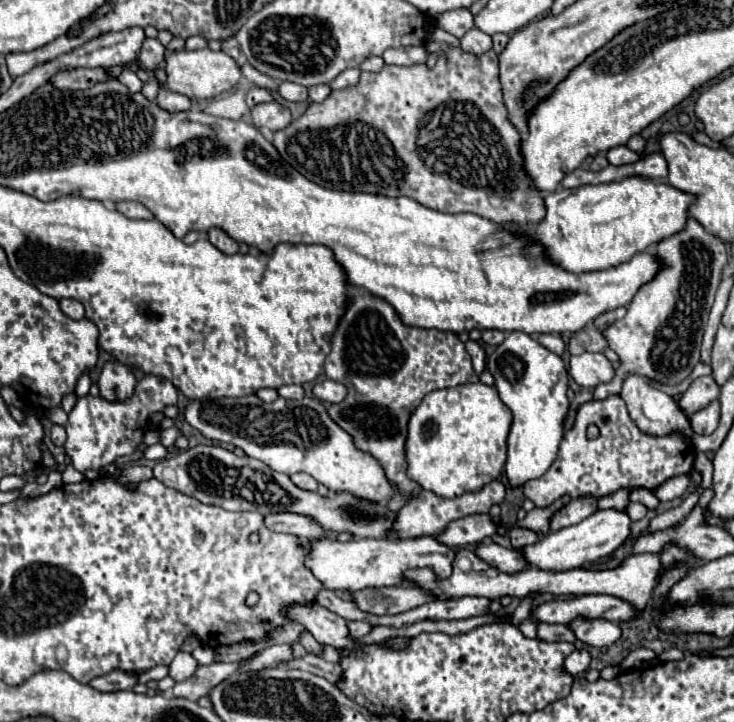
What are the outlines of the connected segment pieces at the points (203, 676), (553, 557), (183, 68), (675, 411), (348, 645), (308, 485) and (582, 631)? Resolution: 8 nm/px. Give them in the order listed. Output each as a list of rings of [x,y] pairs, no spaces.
[[[235,661],[235,663],[211,663],[211,665],[201,665],[189,679],[175,683],[173,693],[175,697],[185,697],[191,701],[197,701],[199,697],[205,697],[211,687],[215,687],[217,683],[221,683],[223,679],[227,679],[229,675],[233,675],[243,661]]]
[[[615,509],[597,511],[577,525],[559,531],[549,531],[537,543],[521,549],[521,555],[529,565],[535,565],[545,571],[565,571],[565,569],[583,567],[587,563],[611,555],[629,537],[629,527],[631,527],[631,519],[627,517],[625,511],[615,511]]]
[[[197,49],[197,51],[173,51],[167,57],[167,89],[187,95],[189,99],[213,99],[223,91],[237,87],[241,79],[239,63],[225,51]]]
[[[629,375],[623,381],[621,397],[627,403],[627,409],[629,409],[631,419],[635,421],[635,425],[643,433],[647,433],[647,435],[669,435],[669,433],[675,433],[677,431],[677,433],[681,433],[685,437],[691,437],[693,435],[691,425],[689,425],[685,413],[677,407],[677,403],[667,393],[663,393],[661,389],[651,387],[641,375]]]
[[[317,603],[289,605],[289,609],[285,609],[285,617],[289,621],[301,623],[305,629],[309,629],[319,643],[329,643],[339,649],[345,649],[343,657],[349,655],[351,651],[355,651],[353,649],[355,639],[349,637],[345,619],[337,617],[335,613],[331,613],[329,609],[325,609]]]
[[[295,473],[295,475],[291,475],[291,481],[293,481],[297,487],[301,487],[301,489],[317,491],[317,481],[315,481],[311,475],[307,475],[307,473]]]
[[[577,619],[569,627],[575,631],[579,641],[587,645],[595,645],[595,647],[613,645],[621,637],[621,627],[605,619],[593,619],[593,621]]]

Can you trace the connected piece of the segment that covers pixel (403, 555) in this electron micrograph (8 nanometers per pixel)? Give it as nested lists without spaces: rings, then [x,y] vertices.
[[[319,537],[317,541],[305,541],[305,567],[323,583],[327,589],[359,591],[365,587],[391,587],[403,583],[403,573],[415,567],[431,567],[439,579],[449,577],[455,553],[441,545],[433,537],[417,537],[409,541],[395,539],[351,539],[333,541]]]

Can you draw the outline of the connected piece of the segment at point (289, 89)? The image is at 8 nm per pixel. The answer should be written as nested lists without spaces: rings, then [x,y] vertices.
[[[281,83],[279,87],[279,95],[287,101],[307,101],[309,99],[309,89],[303,87],[303,85],[297,85],[297,83]]]

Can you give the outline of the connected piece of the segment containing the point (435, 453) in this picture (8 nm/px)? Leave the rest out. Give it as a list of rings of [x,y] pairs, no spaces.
[[[479,381],[459,385],[457,391],[461,393],[457,403],[447,401],[447,389],[429,393],[409,419],[409,477],[423,489],[441,497],[459,497],[469,491],[479,491],[503,473],[507,435],[513,421],[513,415],[499,399],[495,385]]]

